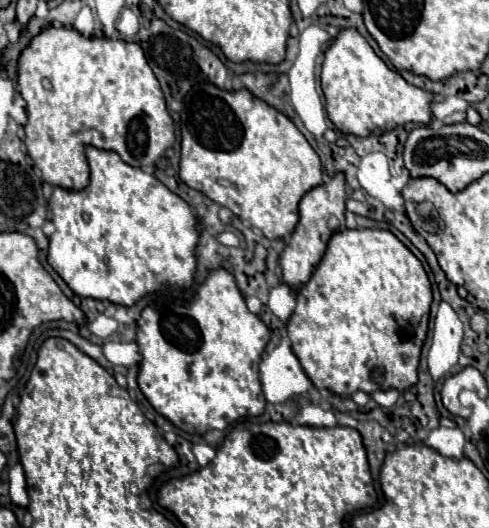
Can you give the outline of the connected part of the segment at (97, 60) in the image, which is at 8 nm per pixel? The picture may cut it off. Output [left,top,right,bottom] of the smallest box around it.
[18,28,174,190]

